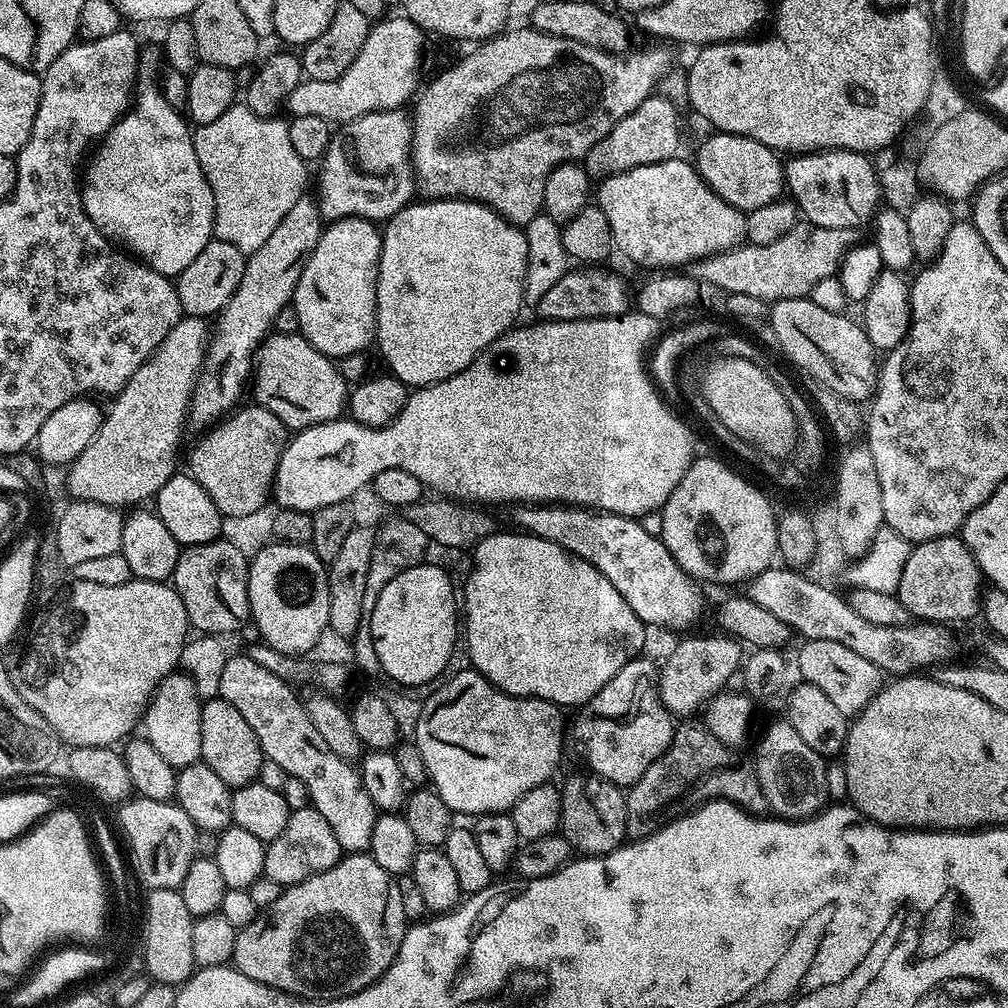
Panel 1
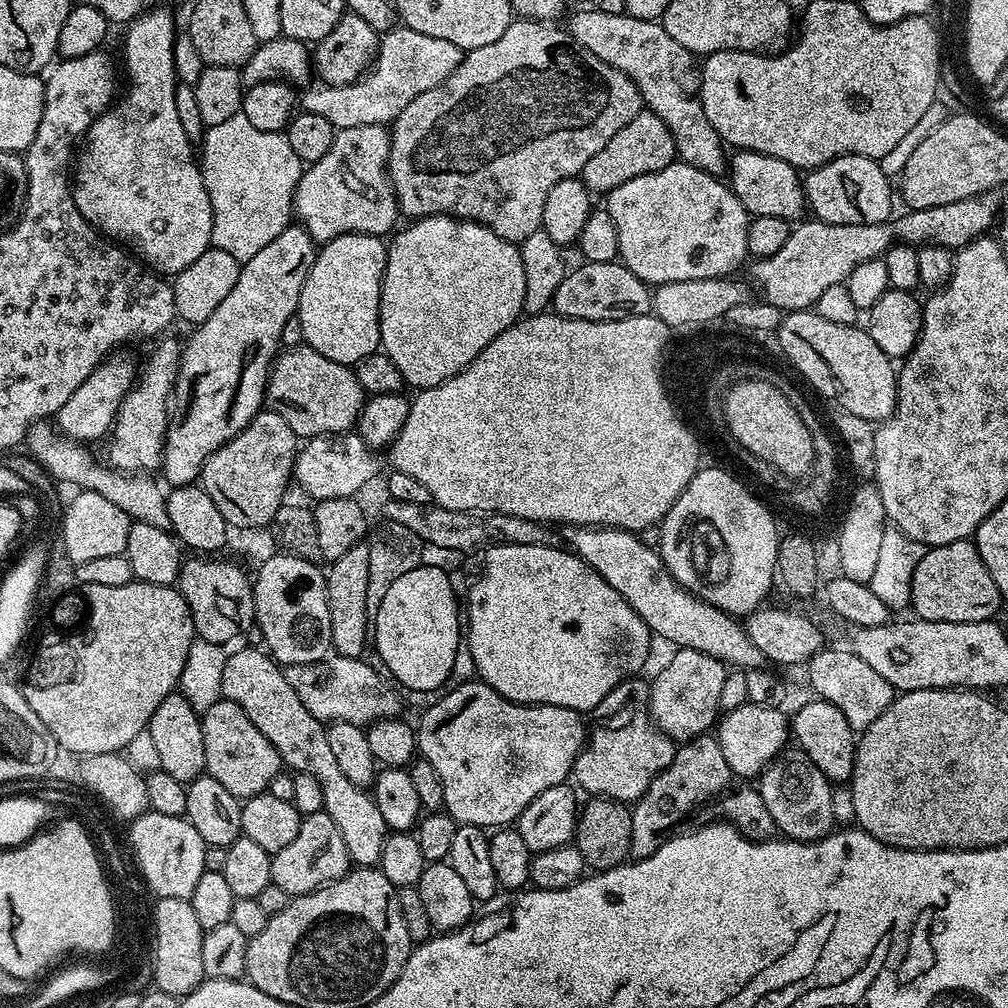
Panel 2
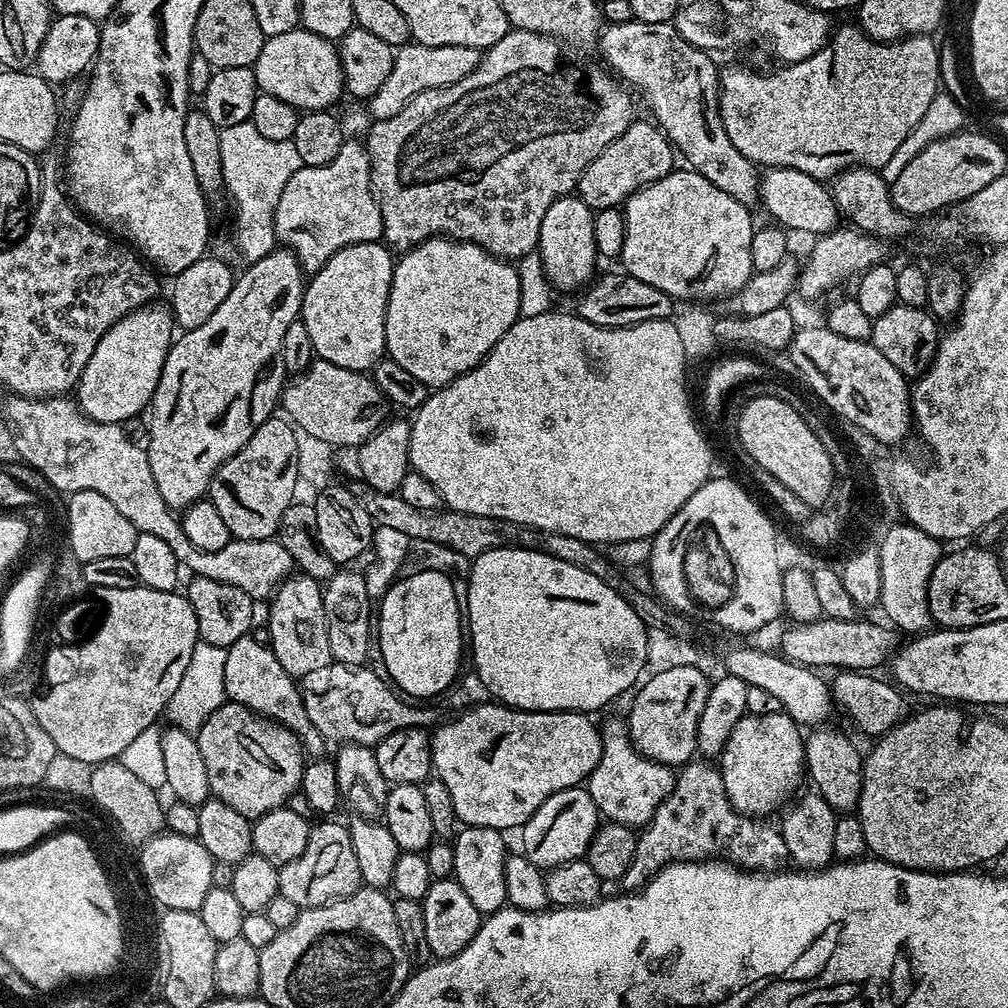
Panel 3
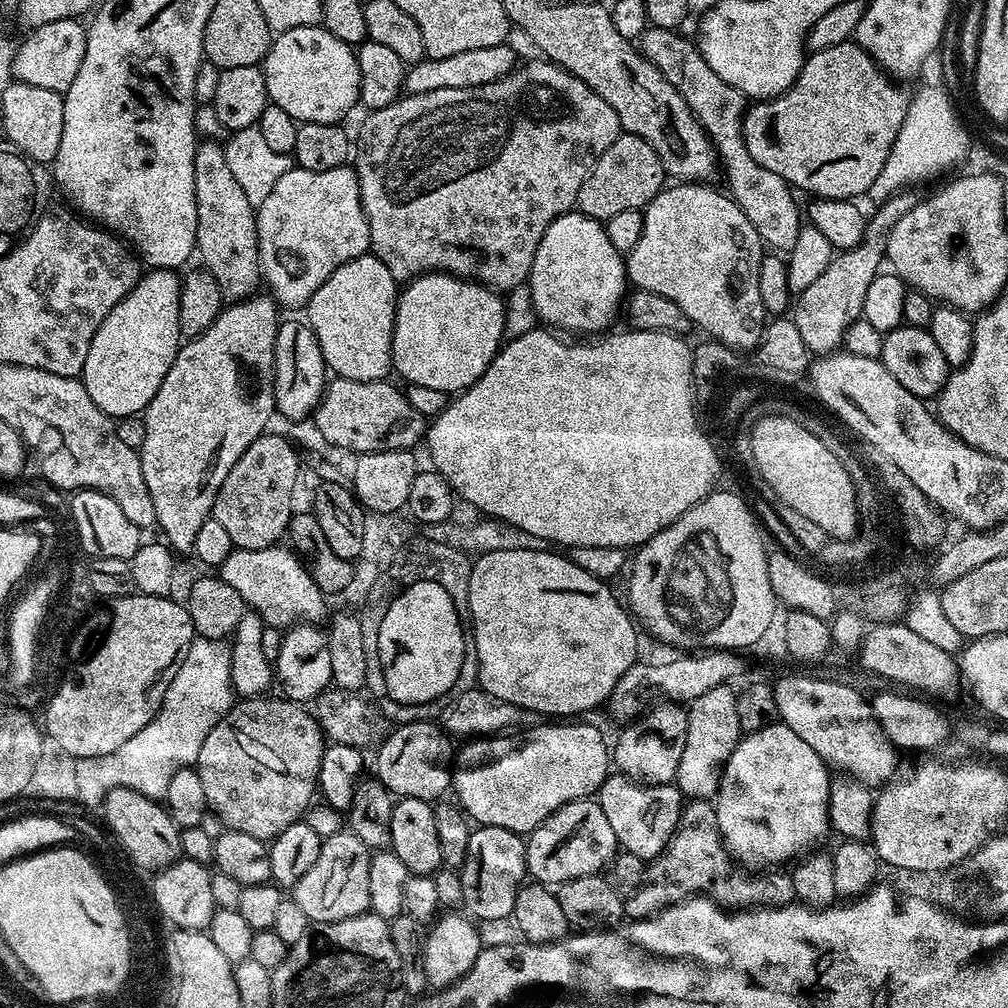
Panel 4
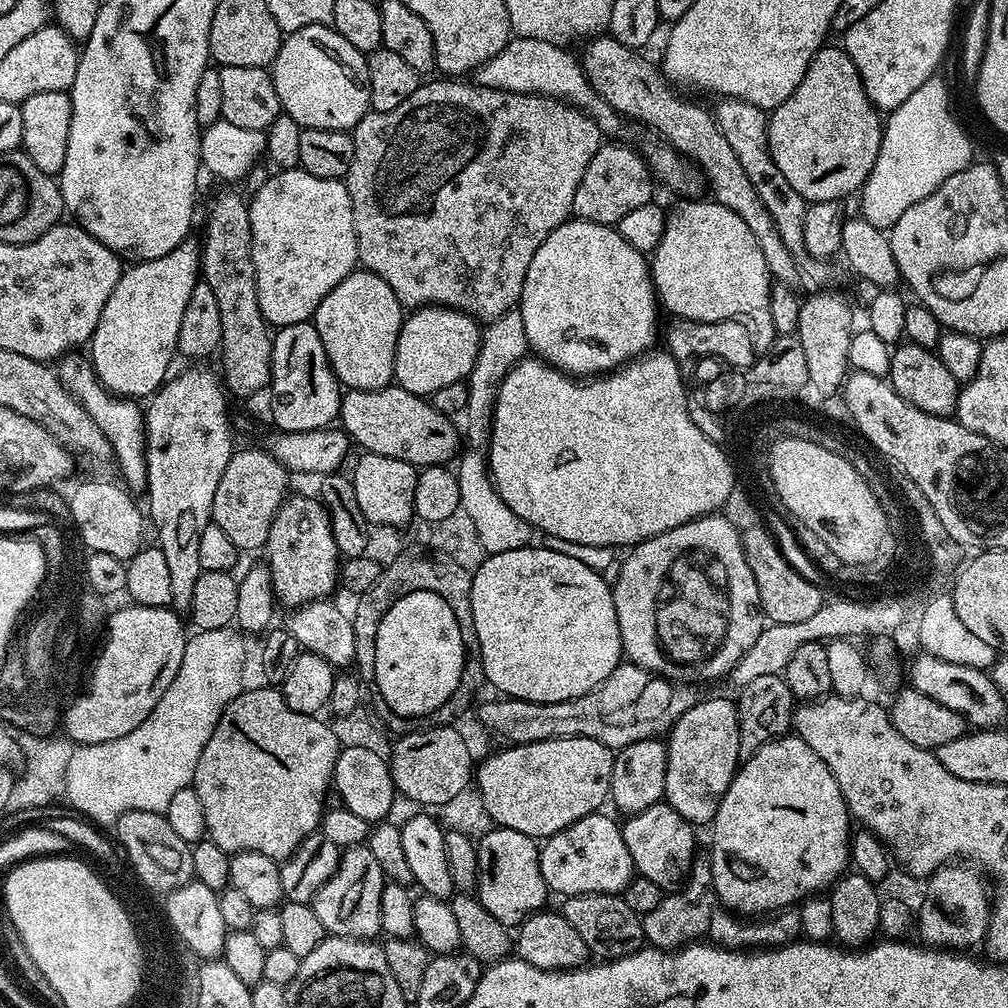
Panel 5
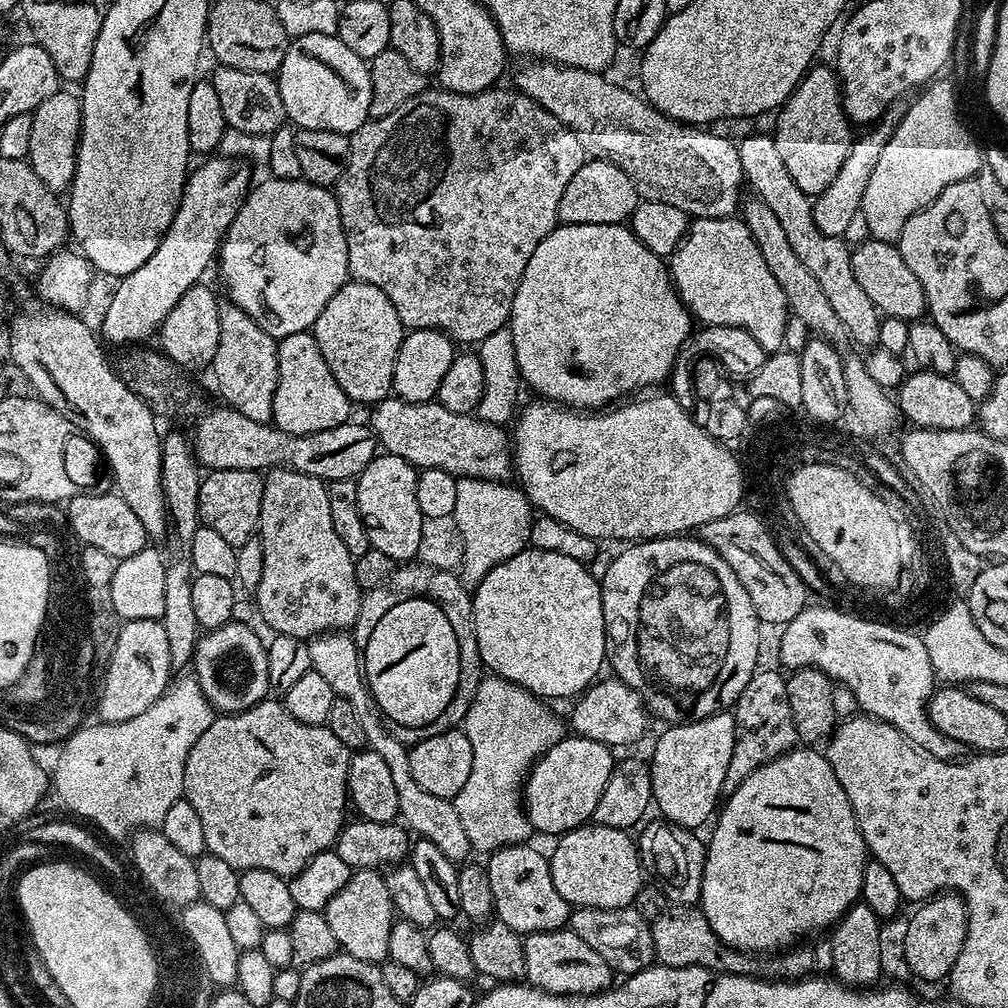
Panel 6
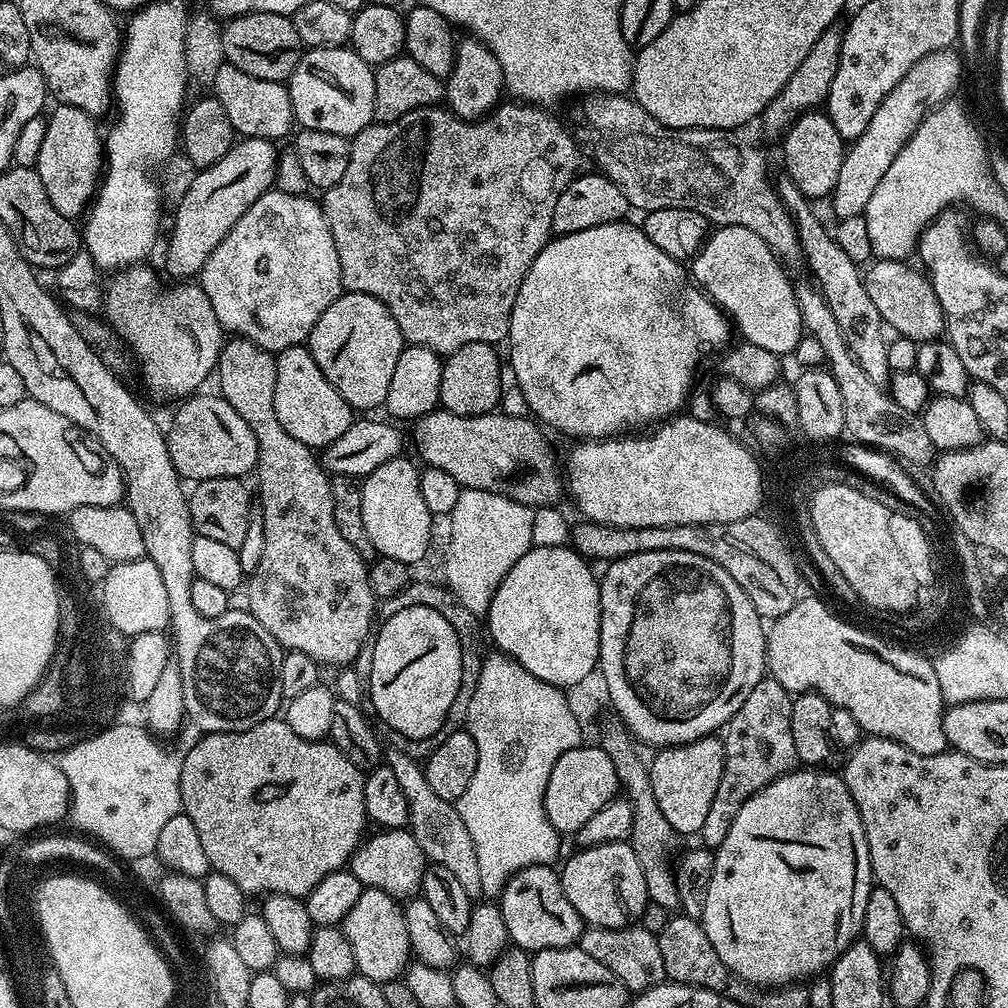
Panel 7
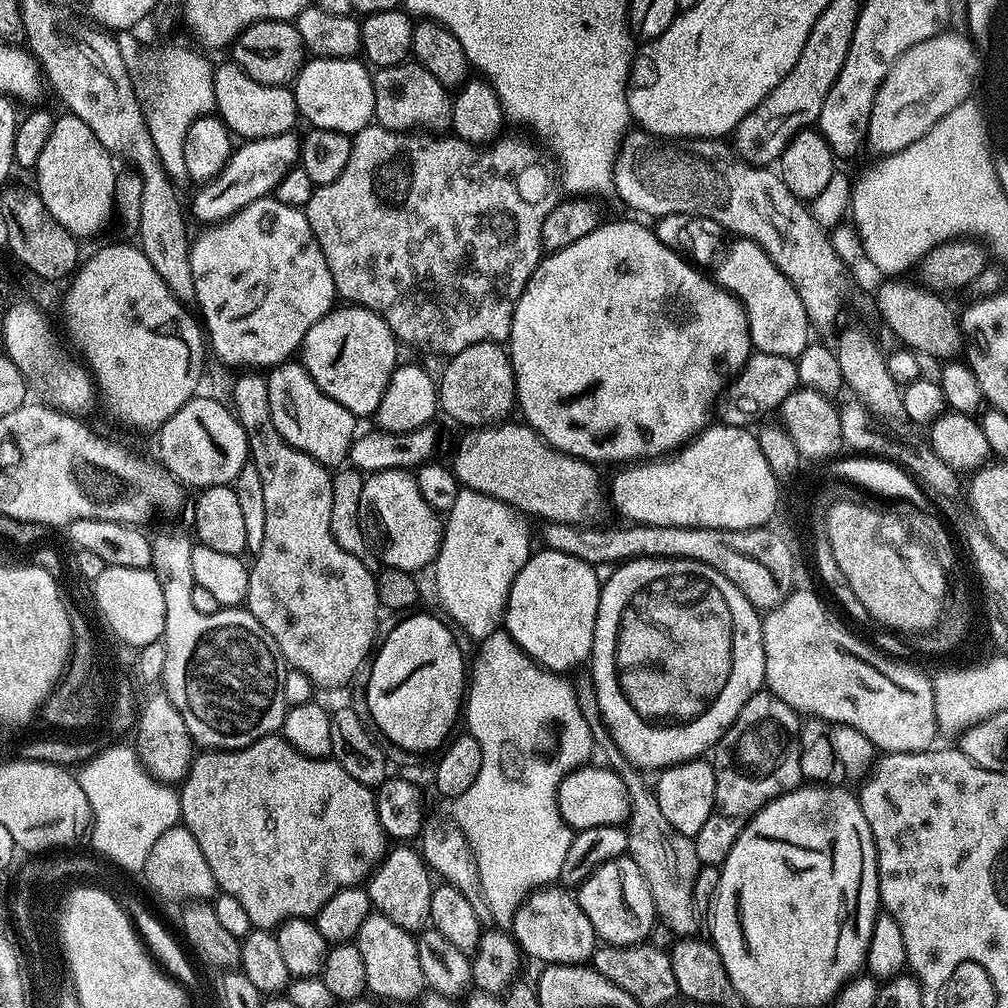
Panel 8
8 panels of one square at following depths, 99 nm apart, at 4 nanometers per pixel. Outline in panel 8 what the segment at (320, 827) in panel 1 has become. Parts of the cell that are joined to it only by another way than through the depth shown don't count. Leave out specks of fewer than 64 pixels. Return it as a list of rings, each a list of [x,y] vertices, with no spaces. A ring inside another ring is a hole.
[[[369,914],[366,922],[362,922],[354,943],[362,954],[363,964],[366,965],[368,992],[373,997],[409,1002],[421,999],[426,985],[422,965],[418,962],[418,946],[413,933],[394,925],[384,915]]]

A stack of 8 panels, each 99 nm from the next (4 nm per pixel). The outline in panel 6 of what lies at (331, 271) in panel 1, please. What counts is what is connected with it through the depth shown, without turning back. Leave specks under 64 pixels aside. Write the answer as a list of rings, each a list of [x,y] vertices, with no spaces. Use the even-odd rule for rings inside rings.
[[[357,280],[343,284],[338,294],[326,302],[326,310],[318,314],[314,335],[326,366],[352,402],[375,406],[389,399],[394,362],[406,329],[398,318],[398,310],[394,310],[390,298],[378,286]]]

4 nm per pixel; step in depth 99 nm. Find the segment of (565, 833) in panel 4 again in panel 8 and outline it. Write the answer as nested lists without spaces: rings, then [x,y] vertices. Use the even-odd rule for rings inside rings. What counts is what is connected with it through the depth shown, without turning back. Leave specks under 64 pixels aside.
[[[625,854],[605,864],[598,864],[591,874],[581,882],[574,892],[576,901],[582,906],[590,926],[594,926],[597,937],[606,944],[643,944],[649,939],[652,927],[658,919],[650,886],[638,868]]]

